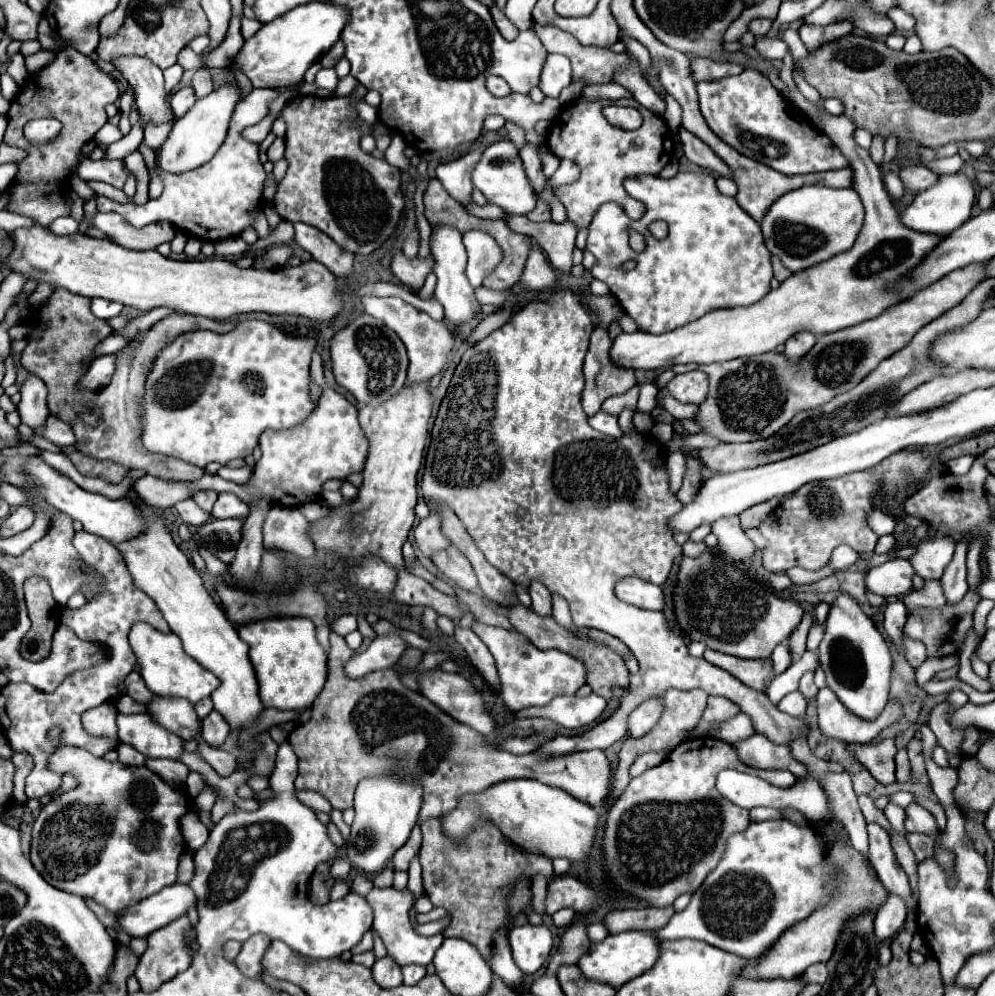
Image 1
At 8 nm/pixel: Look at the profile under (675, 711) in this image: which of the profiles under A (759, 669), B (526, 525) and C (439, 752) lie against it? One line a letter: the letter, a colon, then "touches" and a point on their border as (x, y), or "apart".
A: apart
B: touches (685, 690)
C: touches (610, 785)

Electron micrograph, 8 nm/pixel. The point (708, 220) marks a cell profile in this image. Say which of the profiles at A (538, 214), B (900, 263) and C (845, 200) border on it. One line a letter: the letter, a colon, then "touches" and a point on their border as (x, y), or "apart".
A: apart
B: touches (704, 314)
C: touches (764, 241)

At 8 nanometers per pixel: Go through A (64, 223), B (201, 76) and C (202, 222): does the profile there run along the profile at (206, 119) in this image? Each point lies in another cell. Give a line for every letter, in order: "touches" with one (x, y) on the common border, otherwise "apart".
A: apart
B: touches (206, 95)
C: touches (207, 160)

